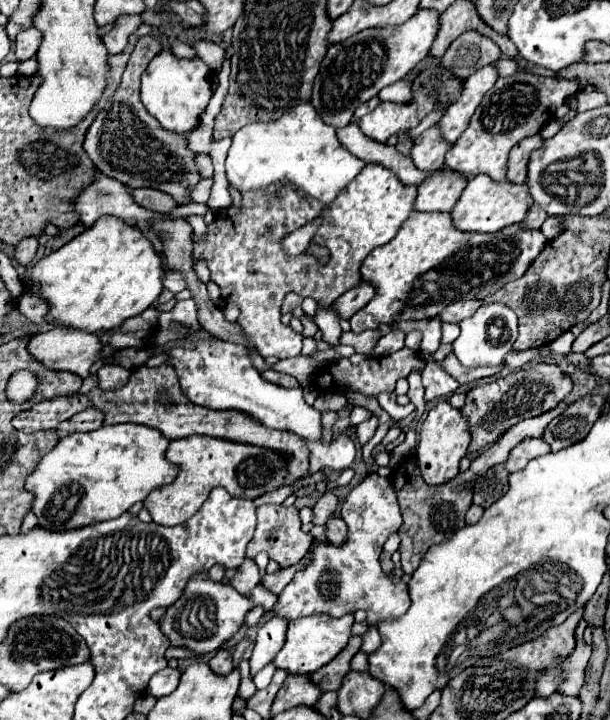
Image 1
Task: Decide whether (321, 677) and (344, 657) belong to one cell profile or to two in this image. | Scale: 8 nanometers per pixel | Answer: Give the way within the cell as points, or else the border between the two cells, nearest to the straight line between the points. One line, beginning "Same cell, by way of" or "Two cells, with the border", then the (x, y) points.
Same cell, by way of (334, 666)

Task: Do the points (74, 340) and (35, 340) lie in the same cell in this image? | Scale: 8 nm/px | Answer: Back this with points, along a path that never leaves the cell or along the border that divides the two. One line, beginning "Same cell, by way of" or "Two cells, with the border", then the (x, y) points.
Same cell, by way of (55, 344)

